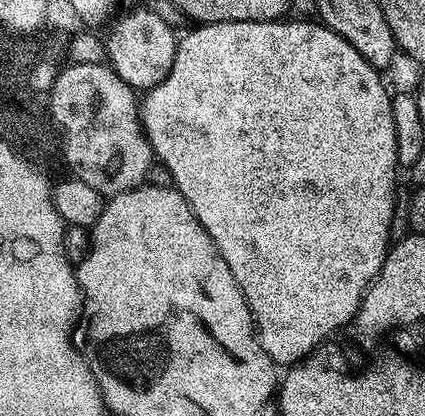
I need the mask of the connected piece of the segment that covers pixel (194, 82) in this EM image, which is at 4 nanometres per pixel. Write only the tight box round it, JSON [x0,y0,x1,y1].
[139,18,399,366]

